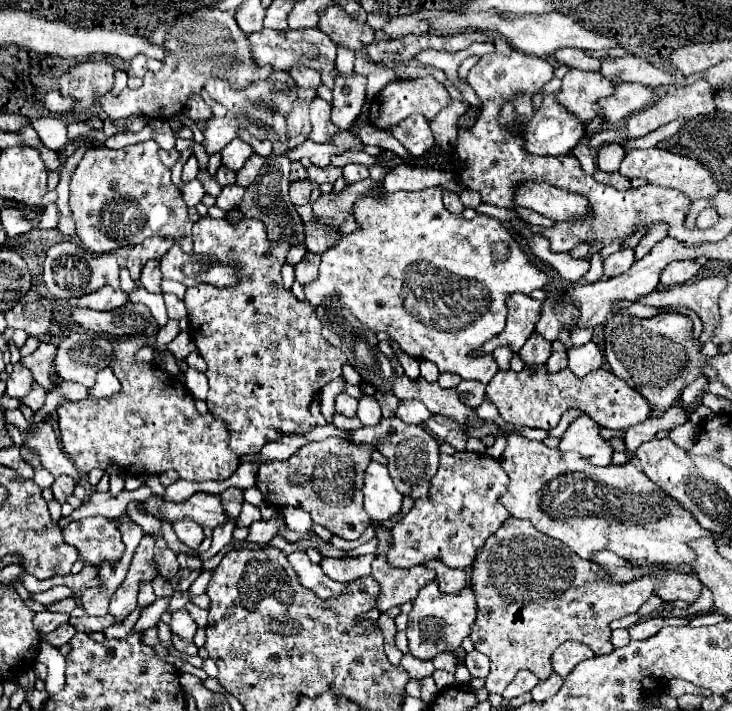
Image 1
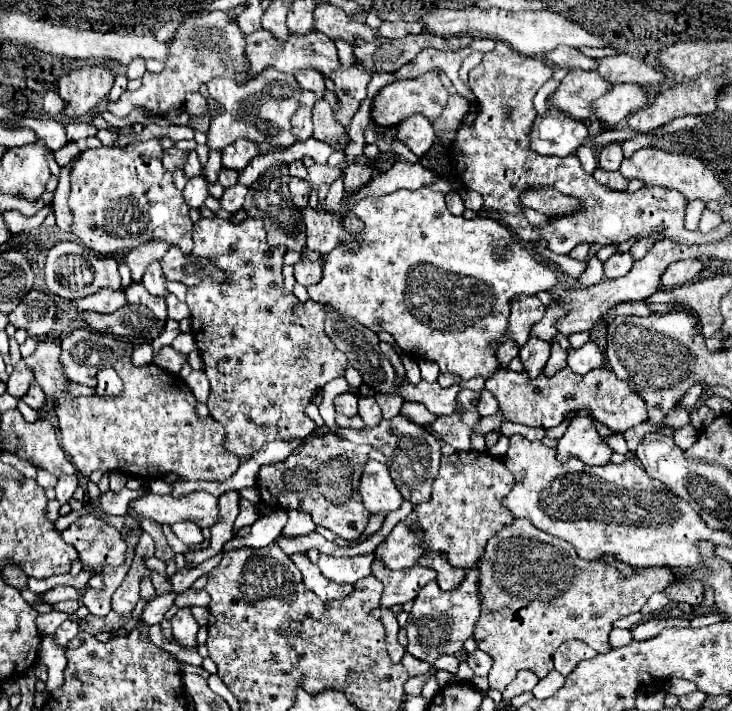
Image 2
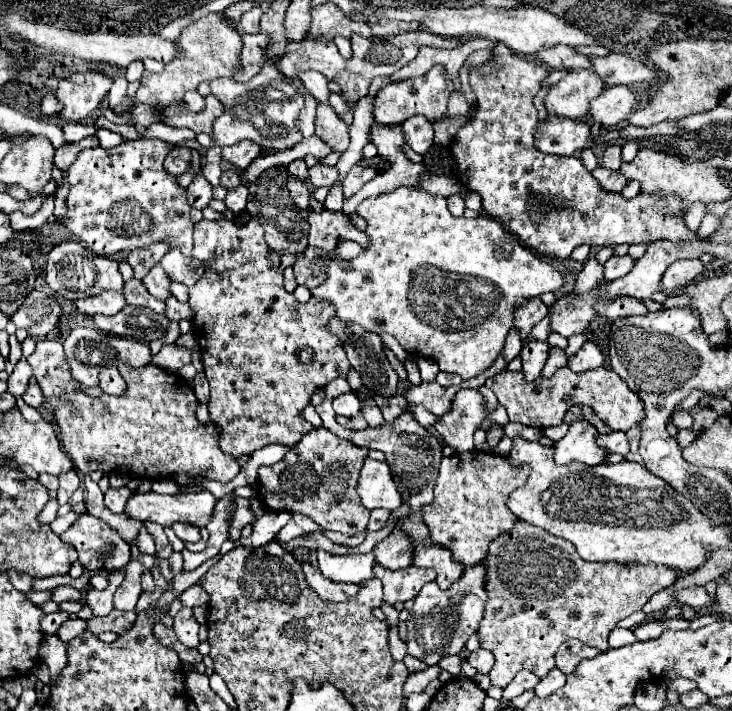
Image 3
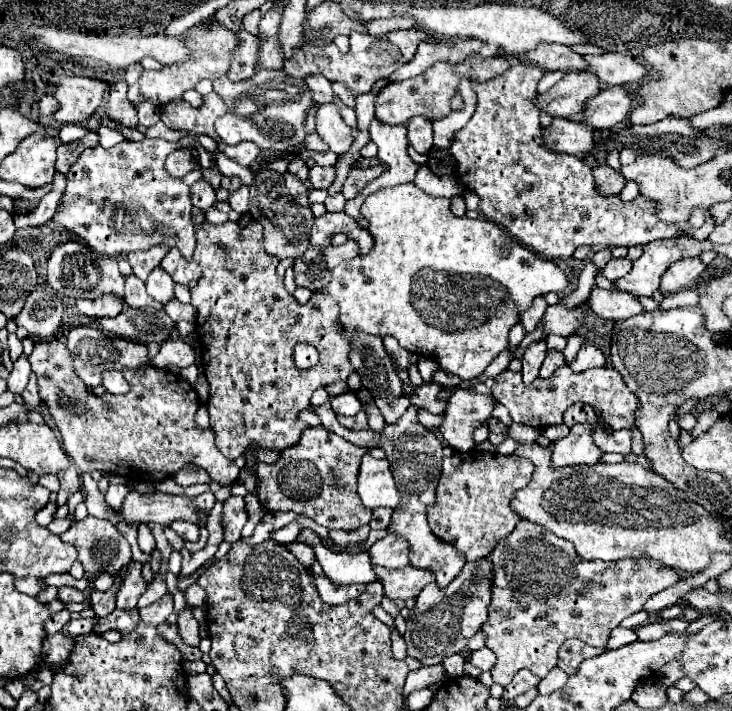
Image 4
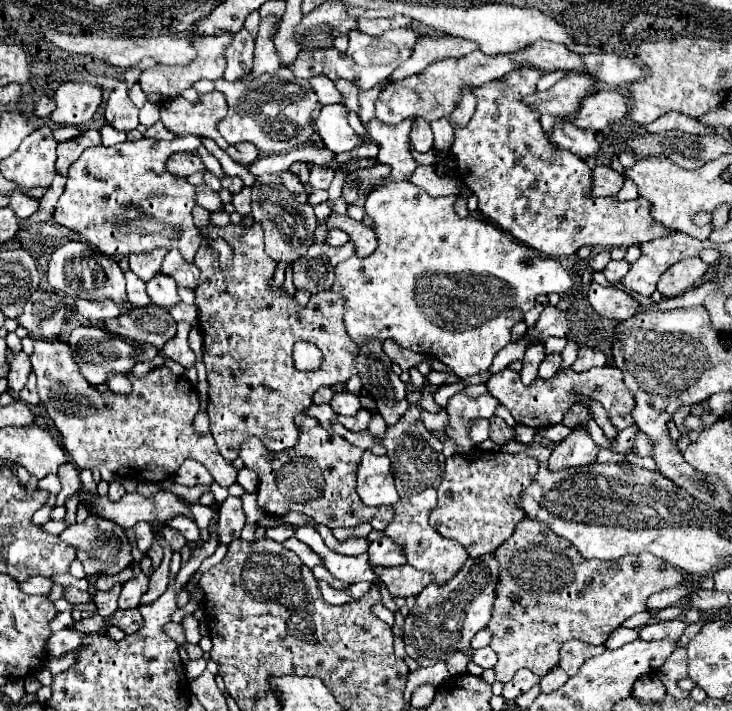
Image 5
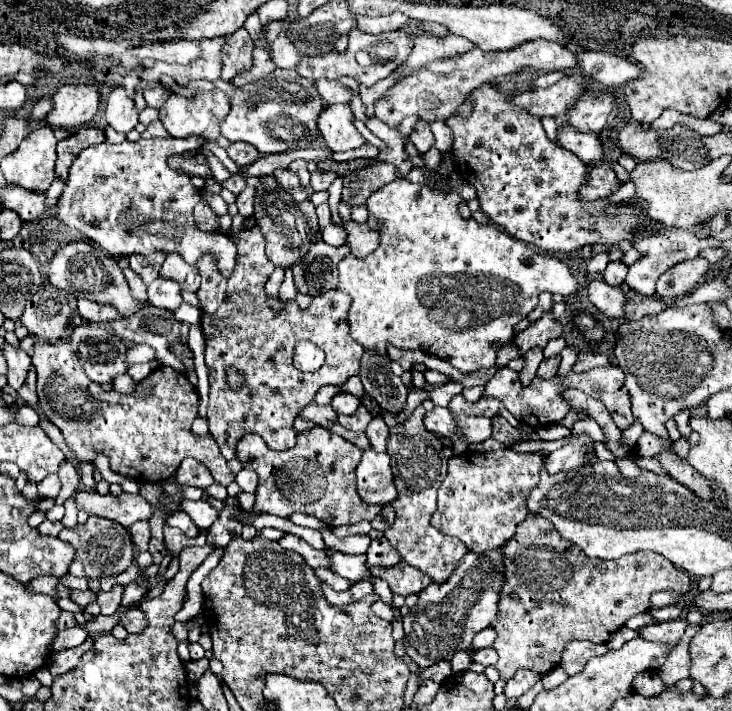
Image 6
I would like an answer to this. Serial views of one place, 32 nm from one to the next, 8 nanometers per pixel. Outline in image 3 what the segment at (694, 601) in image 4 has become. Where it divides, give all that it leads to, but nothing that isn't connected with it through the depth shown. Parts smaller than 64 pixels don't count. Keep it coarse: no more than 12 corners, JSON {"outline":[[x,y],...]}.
{"outline":[[704,586],[674,590],[674,600],[694,610],[716,604]]}

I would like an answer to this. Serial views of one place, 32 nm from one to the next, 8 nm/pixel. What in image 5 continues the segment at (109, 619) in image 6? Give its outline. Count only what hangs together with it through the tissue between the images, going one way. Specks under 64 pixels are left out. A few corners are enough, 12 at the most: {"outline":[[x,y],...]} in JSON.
{"outline":[[102,616],[74,620],[70,630],[94,634],[108,630]]}

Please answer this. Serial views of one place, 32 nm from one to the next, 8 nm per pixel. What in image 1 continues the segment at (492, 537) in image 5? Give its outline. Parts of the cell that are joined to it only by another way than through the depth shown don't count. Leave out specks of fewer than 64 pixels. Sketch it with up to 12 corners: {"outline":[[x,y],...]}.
{"outline":[[440,454],[392,528],[396,568],[468,570],[510,518],[486,454]]}

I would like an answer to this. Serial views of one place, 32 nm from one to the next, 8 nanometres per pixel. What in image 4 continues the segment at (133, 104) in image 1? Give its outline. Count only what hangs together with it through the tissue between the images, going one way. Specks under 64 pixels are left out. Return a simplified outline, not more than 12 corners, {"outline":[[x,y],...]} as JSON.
{"outline":[[212,16],[184,32],[186,62],[140,76],[162,108],[200,80],[226,76],[236,32]]}

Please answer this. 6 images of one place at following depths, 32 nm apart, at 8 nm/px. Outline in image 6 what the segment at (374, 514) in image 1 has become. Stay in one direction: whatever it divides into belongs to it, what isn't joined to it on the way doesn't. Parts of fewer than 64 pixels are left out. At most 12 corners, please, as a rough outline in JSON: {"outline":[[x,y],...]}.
{"outline":[[364,450],[356,490],[366,504],[398,498],[388,454]]}

